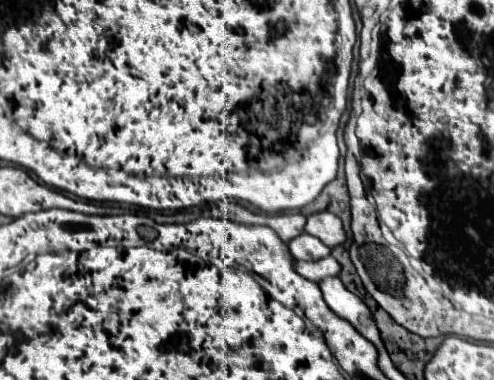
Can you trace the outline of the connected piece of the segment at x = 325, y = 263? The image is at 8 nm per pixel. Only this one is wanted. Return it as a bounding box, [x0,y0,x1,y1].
[295,255,339,281]

